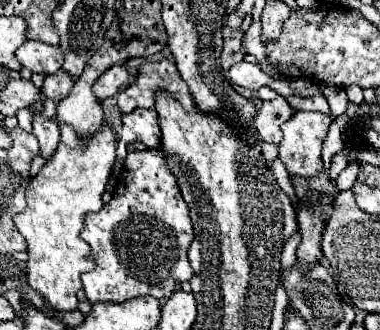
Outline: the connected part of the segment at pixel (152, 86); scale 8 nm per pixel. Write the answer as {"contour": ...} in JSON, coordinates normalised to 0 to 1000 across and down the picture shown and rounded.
{"contour":[[[442,179],[416,191],[374,191],[363,239],[305,288],[311,324],[321,342],[347,342],[358,324],[400,330],[416,276],[453,282],[453,294],[474,306],[495,342],[511,336],[511,300],[495,258],[479,245],[474,221],[458,215],[458,185]]]}

